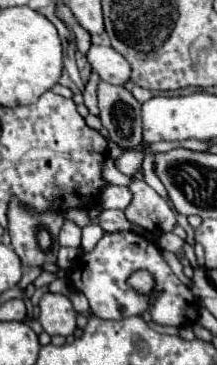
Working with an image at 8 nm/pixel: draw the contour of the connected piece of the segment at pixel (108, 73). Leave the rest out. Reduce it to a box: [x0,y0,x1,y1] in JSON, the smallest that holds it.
[87,44,131,86]

